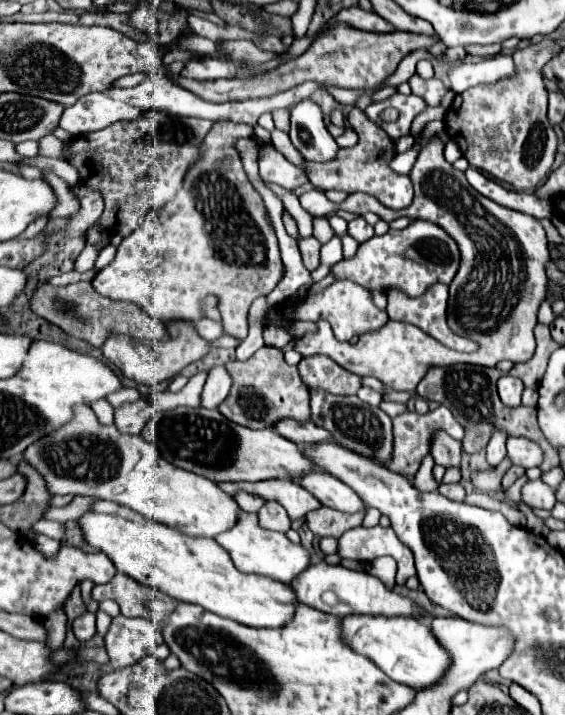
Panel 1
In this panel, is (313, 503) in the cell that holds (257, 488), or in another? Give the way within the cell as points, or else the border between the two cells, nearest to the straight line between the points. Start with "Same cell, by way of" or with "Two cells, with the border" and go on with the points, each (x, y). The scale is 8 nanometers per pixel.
Same cell, by way of (285, 497)

